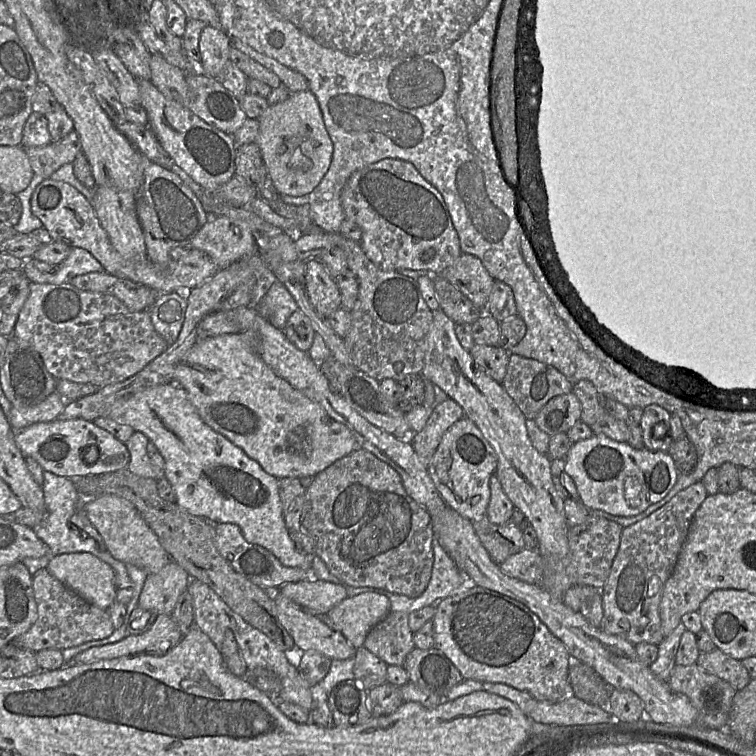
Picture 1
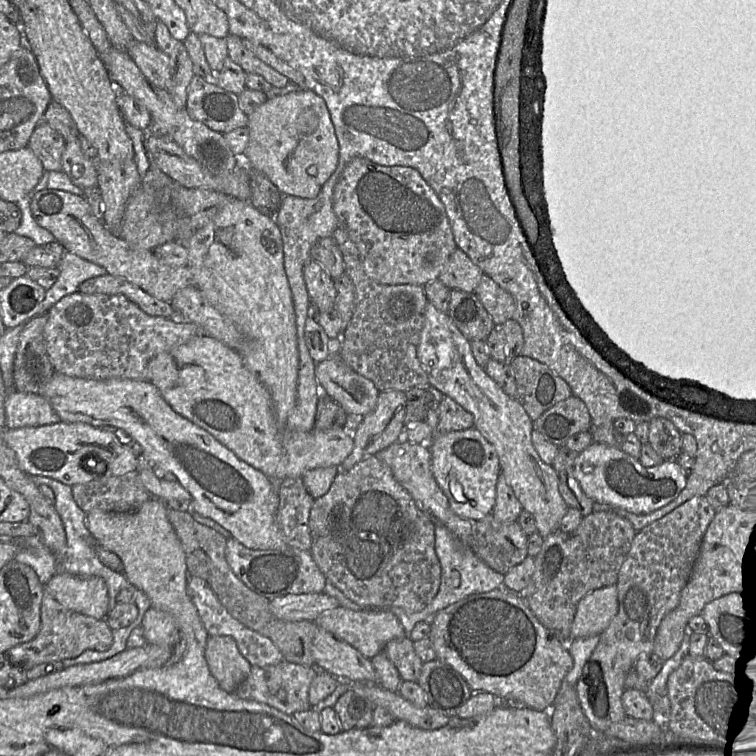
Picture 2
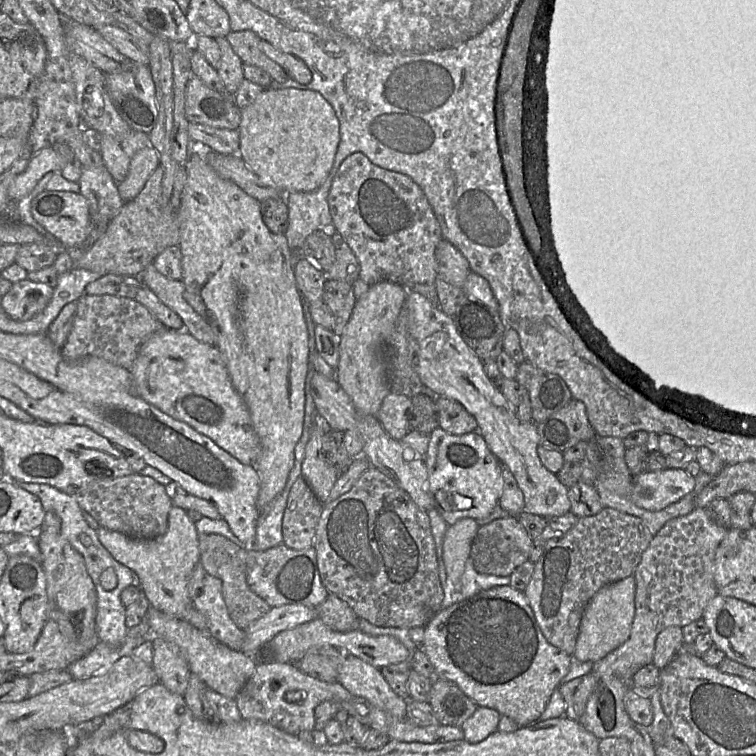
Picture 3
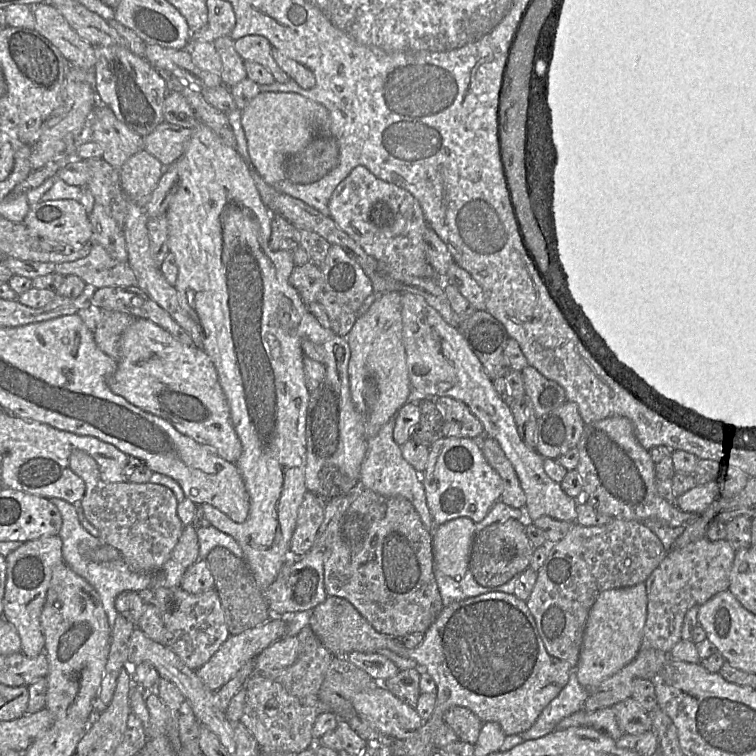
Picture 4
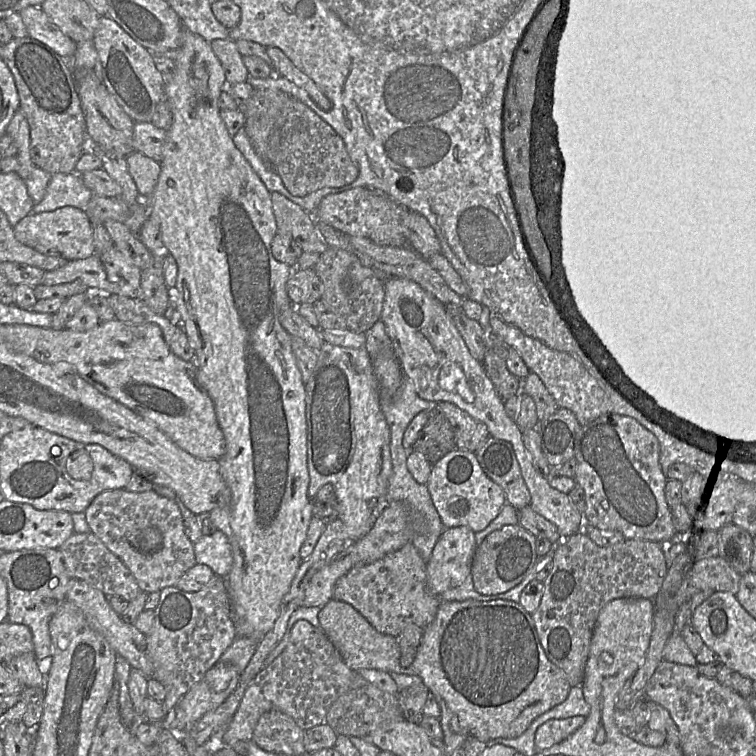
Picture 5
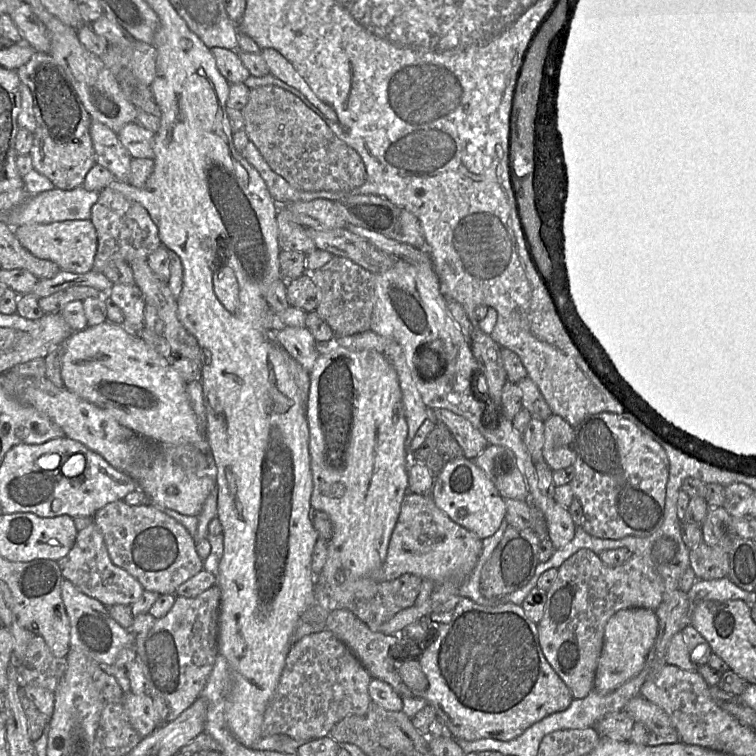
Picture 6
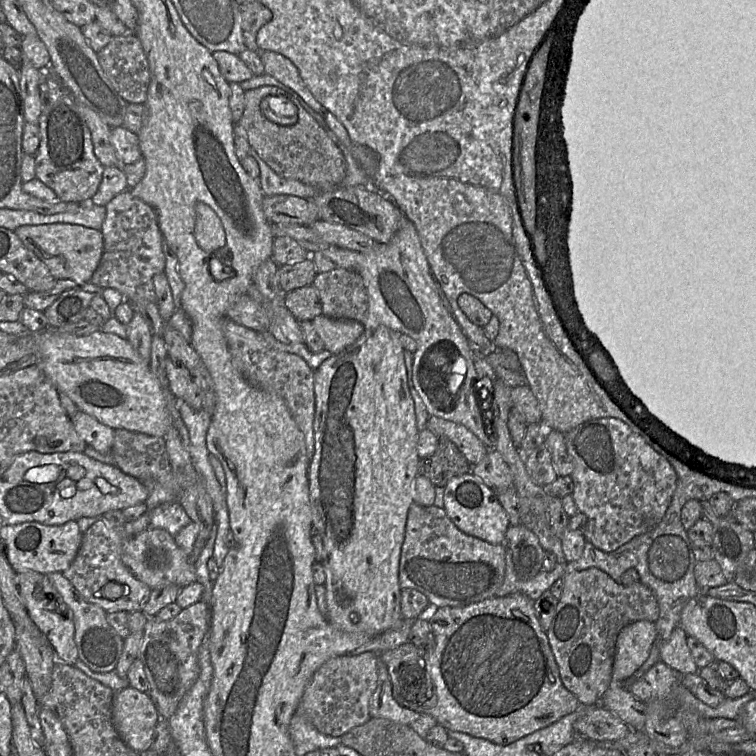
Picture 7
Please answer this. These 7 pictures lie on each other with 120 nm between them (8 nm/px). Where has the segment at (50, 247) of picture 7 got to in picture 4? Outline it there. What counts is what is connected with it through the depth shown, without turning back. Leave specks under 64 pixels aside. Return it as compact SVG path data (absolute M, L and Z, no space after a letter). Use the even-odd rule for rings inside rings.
M41 200L29 210L24 224L41 238L75 250L93 240L89 215L77 200Z

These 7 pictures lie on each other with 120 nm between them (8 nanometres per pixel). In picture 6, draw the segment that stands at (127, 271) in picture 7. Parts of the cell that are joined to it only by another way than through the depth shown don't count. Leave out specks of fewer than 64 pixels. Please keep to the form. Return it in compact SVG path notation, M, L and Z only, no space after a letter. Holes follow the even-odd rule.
M109 187L98 192L98 199L91 208L90 221L97 233L98 247L94 260L94 269L97 271L103 272L110 260L124 260L129 263L137 258L147 259L162 245L158 229L147 210Z

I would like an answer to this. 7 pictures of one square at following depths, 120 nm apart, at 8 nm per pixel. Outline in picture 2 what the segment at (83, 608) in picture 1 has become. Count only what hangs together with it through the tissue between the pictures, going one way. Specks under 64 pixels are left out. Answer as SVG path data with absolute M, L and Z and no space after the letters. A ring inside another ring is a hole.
M46 587L43 591L40 620L40 629L35 638L12 647L6 653L13 664L26 670L38 664L76 658L85 650L105 651L113 641L113 631L107 624L106 619L96 619L65 608L52 597Z

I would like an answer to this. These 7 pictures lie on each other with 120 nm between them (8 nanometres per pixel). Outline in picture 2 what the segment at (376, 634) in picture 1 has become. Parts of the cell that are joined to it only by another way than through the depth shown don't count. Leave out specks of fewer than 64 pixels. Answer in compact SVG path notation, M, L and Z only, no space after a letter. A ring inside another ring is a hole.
M408 635L389 641L382 653L395 665L403 681L417 683L423 662L415 653Z

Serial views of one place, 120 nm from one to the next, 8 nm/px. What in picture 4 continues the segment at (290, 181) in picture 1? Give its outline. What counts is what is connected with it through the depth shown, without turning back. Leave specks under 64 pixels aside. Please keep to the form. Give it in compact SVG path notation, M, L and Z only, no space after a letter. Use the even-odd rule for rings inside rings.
M260 92L242 110L241 122L251 161L270 185L287 179L288 158L303 150L315 137L331 136L331 119L327 108L293 92Z

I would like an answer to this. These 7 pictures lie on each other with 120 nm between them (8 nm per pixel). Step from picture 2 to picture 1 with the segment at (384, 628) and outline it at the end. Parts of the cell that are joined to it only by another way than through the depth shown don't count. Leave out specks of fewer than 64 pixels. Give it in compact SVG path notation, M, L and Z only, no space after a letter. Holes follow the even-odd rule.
M377 591L347 596L326 614L355 649L364 645L369 631L391 611L390 600Z

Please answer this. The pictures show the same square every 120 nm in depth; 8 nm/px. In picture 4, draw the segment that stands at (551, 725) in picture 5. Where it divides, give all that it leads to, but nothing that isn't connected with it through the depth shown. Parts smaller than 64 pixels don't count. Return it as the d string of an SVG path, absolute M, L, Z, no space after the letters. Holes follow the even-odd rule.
M604 707L591 712L581 710L561 720L555 730L569 727L594 728L610 736L615 741L624 735L619 727L613 707Z

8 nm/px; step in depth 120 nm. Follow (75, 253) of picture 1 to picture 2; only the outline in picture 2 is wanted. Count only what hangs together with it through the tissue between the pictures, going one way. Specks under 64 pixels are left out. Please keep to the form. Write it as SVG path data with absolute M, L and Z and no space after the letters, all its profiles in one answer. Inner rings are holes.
M68 251L62 256L58 269L59 277L46 290L45 299L40 304L40 313L36 316L46 313L64 296L79 291L83 281L107 273L103 267Z

